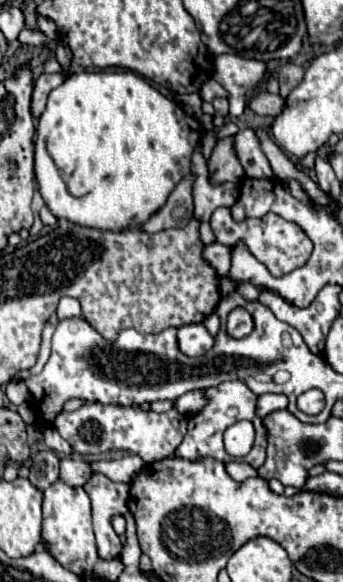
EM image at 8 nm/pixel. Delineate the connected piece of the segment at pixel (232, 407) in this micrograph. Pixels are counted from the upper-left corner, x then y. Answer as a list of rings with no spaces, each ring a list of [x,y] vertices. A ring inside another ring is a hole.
[[[221,382],[219,386],[213,386],[211,390],[207,390],[207,398],[209,398],[209,404],[199,412],[195,414],[191,420],[189,420],[189,430],[183,438],[183,442],[179,444],[179,448],[175,450],[175,456],[177,458],[185,458],[185,460],[199,460],[199,458],[217,458],[221,462],[247,462],[251,464],[253,468],[259,468],[263,462],[265,462],[265,448],[267,448],[267,428],[263,424],[263,418],[257,416],[255,412],[255,404],[257,404],[257,396],[251,394],[251,390],[247,390],[247,386],[243,386],[243,382]],[[239,420],[251,420],[257,434],[259,432],[265,432],[265,448],[253,448],[247,456],[243,456],[241,460],[227,454],[225,450],[225,444],[223,444],[223,432],[239,422]]]

